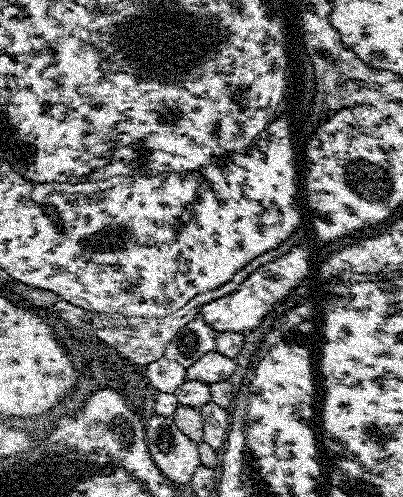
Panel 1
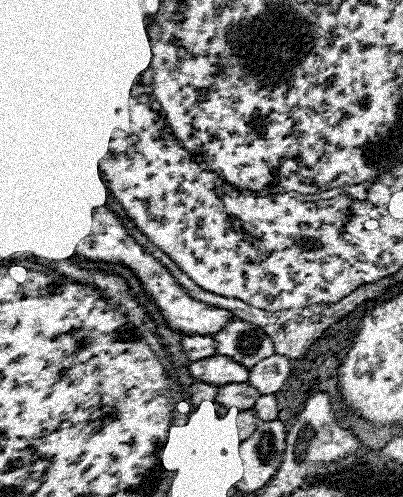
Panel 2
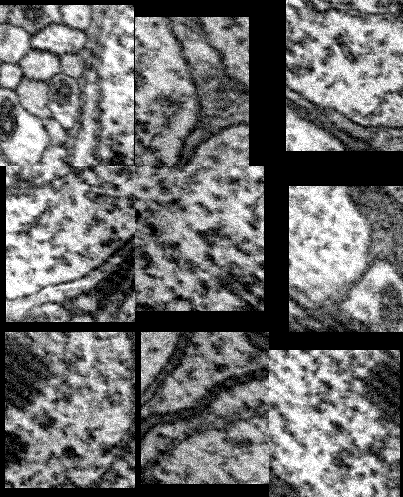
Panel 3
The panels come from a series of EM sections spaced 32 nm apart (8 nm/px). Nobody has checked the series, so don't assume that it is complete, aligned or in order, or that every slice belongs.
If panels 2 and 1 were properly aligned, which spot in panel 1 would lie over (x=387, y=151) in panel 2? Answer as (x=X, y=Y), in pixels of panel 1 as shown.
(x=12, y=153)

